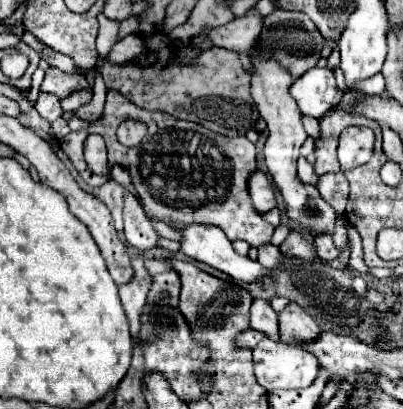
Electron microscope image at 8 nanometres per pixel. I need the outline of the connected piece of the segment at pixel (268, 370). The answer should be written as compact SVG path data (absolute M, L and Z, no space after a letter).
M263 339L253 349L253 361L255 377L267 391L307 387L319 369L319 361L303 347L273 339Z

